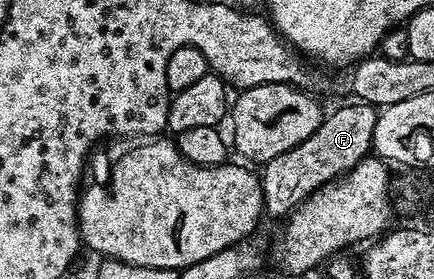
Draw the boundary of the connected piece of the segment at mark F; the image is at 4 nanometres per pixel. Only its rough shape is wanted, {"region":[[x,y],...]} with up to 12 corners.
{"region":[[378,110],[331,111],[310,140],[263,163],[283,219],[369,157]]}

